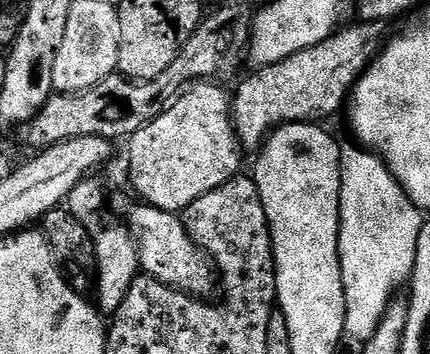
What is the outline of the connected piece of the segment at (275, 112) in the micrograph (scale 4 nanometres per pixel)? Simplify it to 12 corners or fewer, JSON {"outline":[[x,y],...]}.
{"outline":[[355,22],[233,92],[244,149],[327,120],[384,47]]}

